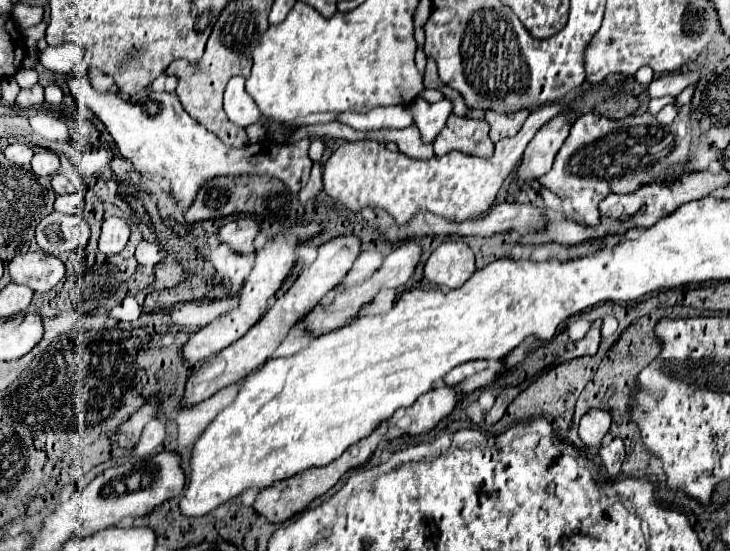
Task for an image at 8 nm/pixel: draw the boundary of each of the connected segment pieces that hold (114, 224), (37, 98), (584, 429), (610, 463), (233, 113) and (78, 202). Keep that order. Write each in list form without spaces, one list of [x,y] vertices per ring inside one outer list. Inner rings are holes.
[[[111,217],[101,227],[99,251],[105,253],[105,255],[121,253],[125,243],[127,243],[127,239],[129,239],[129,225],[119,217]]]
[[[35,85],[31,89],[21,89],[17,101],[19,107],[35,107],[35,105],[43,105],[45,103],[45,95],[43,95],[43,87]]]
[[[591,409],[589,413],[583,415],[583,419],[579,423],[579,437],[585,445],[599,447],[603,437],[609,431],[609,425],[611,425],[609,413],[605,413],[603,409]]]
[[[611,439],[607,441],[601,451],[601,461],[603,461],[603,467],[607,471],[609,477],[617,477],[619,471],[621,471],[621,463],[625,459],[625,447],[623,447],[623,441],[621,439]]]
[[[239,75],[231,77],[227,83],[225,113],[235,125],[241,125],[241,127],[247,127],[263,119],[257,105],[253,105],[253,99],[245,93],[245,79]]]
[[[71,193],[71,195],[61,195],[55,201],[55,211],[65,213],[65,215],[81,215],[83,213],[83,195]]]

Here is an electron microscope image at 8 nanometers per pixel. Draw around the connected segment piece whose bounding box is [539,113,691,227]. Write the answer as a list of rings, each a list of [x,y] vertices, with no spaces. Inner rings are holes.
[[[597,113],[577,117],[571,125],[569,135],[559,149],[553,169],[539,181],[543,187],[569,199],[573,205],[573,219],[591,227],[601,225],[599,203],[609,193],[629,193],[643,185],[675,183],[691,159],[691,129],[685,119],[677,117],[671,125],[657,125],[657,119],[649,113],[629,115],[623,119],[607,119]],[[673,169],[673,171],[671,171]],[[671,171],[671,173],[667,173]]]

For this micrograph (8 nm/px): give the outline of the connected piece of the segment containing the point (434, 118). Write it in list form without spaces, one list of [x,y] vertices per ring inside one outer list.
[[[421,95],[409,105],[409,111],[413,115],[413,121],[417,129],[421,131],[421,141],[423,143],[433,143],[437,133],[445,127],[445,121],[451,113],[451,103],[447,99],[439,103],[429,103]]]

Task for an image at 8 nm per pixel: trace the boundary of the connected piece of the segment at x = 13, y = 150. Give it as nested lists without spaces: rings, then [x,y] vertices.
[[[15,143],[15,145],[9,145],[3,151],[3,155],[15,165],[29,165],[29,161],[33,157],[33,149],[27,143]]]

